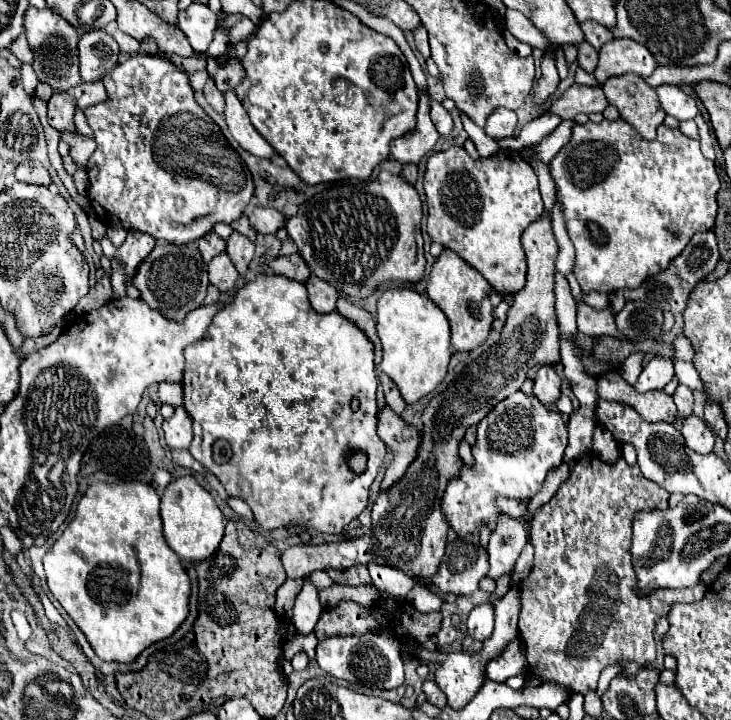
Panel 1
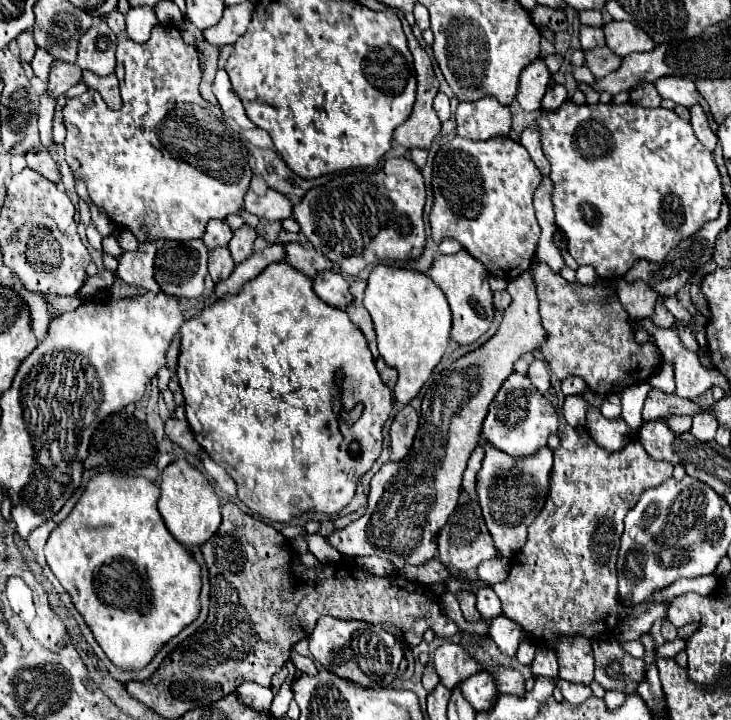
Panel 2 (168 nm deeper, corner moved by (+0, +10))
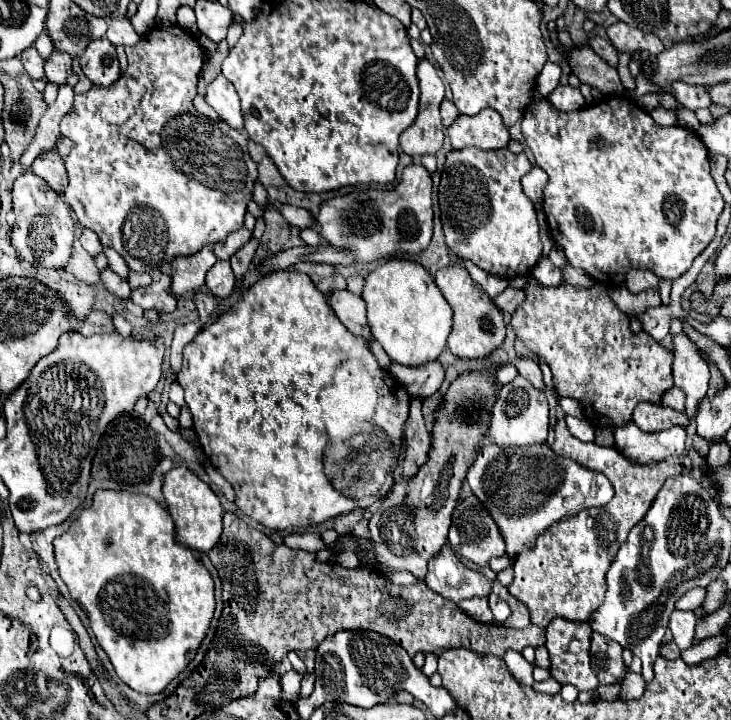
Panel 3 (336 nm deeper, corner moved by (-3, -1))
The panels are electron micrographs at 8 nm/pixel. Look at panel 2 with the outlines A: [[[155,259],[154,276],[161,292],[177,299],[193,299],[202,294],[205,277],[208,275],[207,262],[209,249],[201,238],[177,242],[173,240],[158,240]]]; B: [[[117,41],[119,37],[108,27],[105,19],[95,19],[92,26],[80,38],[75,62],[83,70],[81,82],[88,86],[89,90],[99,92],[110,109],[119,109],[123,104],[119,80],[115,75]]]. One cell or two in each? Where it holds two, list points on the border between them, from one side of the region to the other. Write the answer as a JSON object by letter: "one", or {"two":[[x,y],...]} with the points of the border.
{"A":"one","B":{"two":[[83,71],[88,69],[102,76],[110,72],[114,73]]}}

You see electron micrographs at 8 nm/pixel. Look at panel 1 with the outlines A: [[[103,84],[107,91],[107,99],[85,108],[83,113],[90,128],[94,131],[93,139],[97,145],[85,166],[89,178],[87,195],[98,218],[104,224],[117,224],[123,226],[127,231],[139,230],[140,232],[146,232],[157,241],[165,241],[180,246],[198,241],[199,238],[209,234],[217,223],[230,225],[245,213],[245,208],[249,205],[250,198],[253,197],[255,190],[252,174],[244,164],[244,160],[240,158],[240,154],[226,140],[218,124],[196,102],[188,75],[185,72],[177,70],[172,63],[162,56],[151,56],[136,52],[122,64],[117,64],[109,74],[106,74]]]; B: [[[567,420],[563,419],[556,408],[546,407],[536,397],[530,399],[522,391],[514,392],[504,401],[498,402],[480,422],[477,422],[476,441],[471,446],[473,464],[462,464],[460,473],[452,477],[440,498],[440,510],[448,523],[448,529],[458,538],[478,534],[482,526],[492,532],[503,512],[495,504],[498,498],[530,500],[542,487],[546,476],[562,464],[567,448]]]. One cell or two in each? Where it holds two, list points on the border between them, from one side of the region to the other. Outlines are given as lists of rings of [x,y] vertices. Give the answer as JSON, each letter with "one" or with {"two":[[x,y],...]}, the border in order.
{"A":"one","B":"one"}

